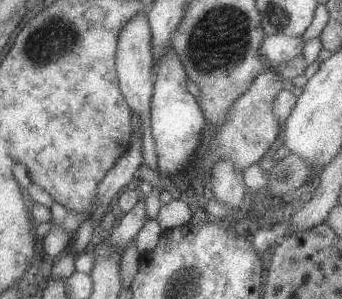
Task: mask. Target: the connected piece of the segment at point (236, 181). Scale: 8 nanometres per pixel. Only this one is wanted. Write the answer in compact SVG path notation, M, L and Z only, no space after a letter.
M221 158L212 165L210 171L214 197L226 206L238 210L249 188L243 181L243 171L234 166L229 158Z

